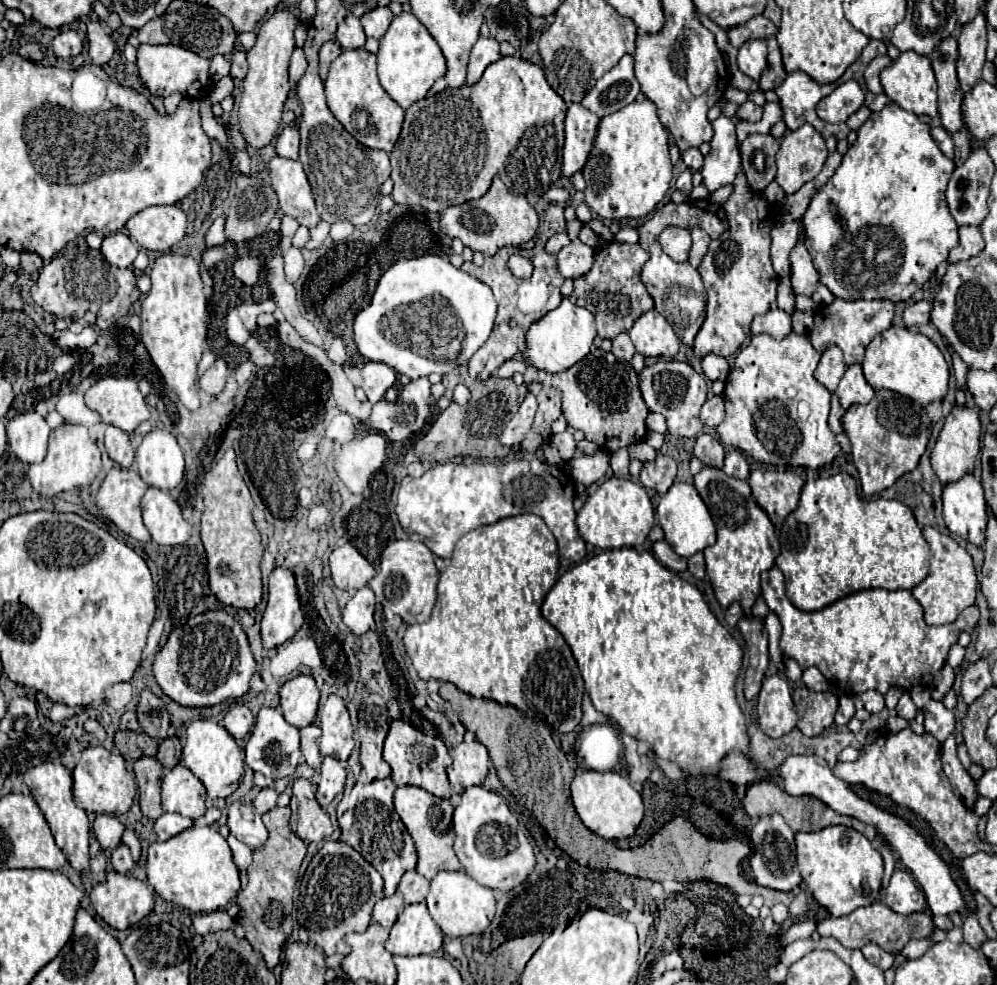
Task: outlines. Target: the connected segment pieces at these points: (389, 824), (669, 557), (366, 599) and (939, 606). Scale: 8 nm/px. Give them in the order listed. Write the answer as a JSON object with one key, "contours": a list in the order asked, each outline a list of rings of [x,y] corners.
{"contours":[[[[390,778],[374,780],[370,784],[356,784],[350,794],[338,804],[338,824],[342,830],[342,842],[358,850],[384,878],[384,894],[392,896],[406,870],[416,866],[416,848],[410,842],[406,826],[400,822],[394,806],[392,794],[396,784]]],[[[664,540],[662,542],[656,542],[654,546],[652,546],[652,552],[654,552],[654,556],[668,568],[668,570],[672,570],[672,572],[684,572],[686,570],[686,560],[682,558],[682,556],[678,556]]],[[[364,586],[354,592],[348,604],[342,610],[344,624],[356,634],[362,636],[368,630],[375,628],[374,621],[374,594],[370,586]]],[[[924,526],[922,534],[930,544],[930,572],[924,582],[912,588],[912,594],[922,604],[924,620],[928,624],[950,624],[964,608],[976,602],[978,580],[976,580],[974,562],[972,556],[960,544],[956,544],[950,536],[940,534],[932,526]]]]}

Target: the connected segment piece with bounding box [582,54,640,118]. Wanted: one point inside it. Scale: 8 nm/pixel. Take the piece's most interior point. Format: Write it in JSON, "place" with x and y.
{"place":[618,87]}

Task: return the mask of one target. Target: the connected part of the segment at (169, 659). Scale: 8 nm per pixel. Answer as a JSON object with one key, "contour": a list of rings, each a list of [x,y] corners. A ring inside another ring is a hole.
{"contour":[[[208,610],[192,616],[184,626],[168,634],[166,644],[152,664],[156,682],[174,702],[182,706],[214,706],[228,698],[242,698],[256,672],[246,632],[226,610]]]}

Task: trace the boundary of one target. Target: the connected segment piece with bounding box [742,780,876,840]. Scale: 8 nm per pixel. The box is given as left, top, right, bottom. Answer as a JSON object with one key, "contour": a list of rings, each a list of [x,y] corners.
{"contour":[[[770,780],[754,782],[754,784],[748,788],[746,798],[742,800],[742,804],[744,804],[744,808],[746,808],[746,812],[748,812],[748,816],[750,816],[752,820],[758,820],[758,818],[762,818],[762,816],[766,816],[766,814],[774,814],[774,812],[782,814],[784,820],[788,822],[788,826],[790,826],[794,832],[818,832],[818,830],[822,830],[822,828],[826,828],[826,826],[842,824],[842,826],[850,826],[850,828],[862,832],[868,840],[874,840],[874,838],[876,838],[874,826],[870,826],[870,824],[866,824],[866,822],[862,822],[862,820],[858,820],[858,818],[838,814],[838,812],[834,812],[830,806],[826,806],[824,802],[820,802],[818,798],[812,798],[812,796],[798,796],[798,798],[796,798],[796,796],[790,796],[790,794],[786,794],[776,782],[770,782]]]}

